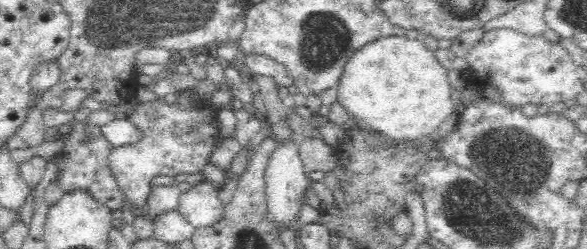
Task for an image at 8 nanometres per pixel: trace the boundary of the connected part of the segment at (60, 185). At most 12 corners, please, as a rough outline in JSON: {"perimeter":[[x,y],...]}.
{"perimeter":[[89,135],[51,159],[51,186],[62,197],[89,194],[110,213],[124,197],[109,176],[113,151],[105,135]]}

